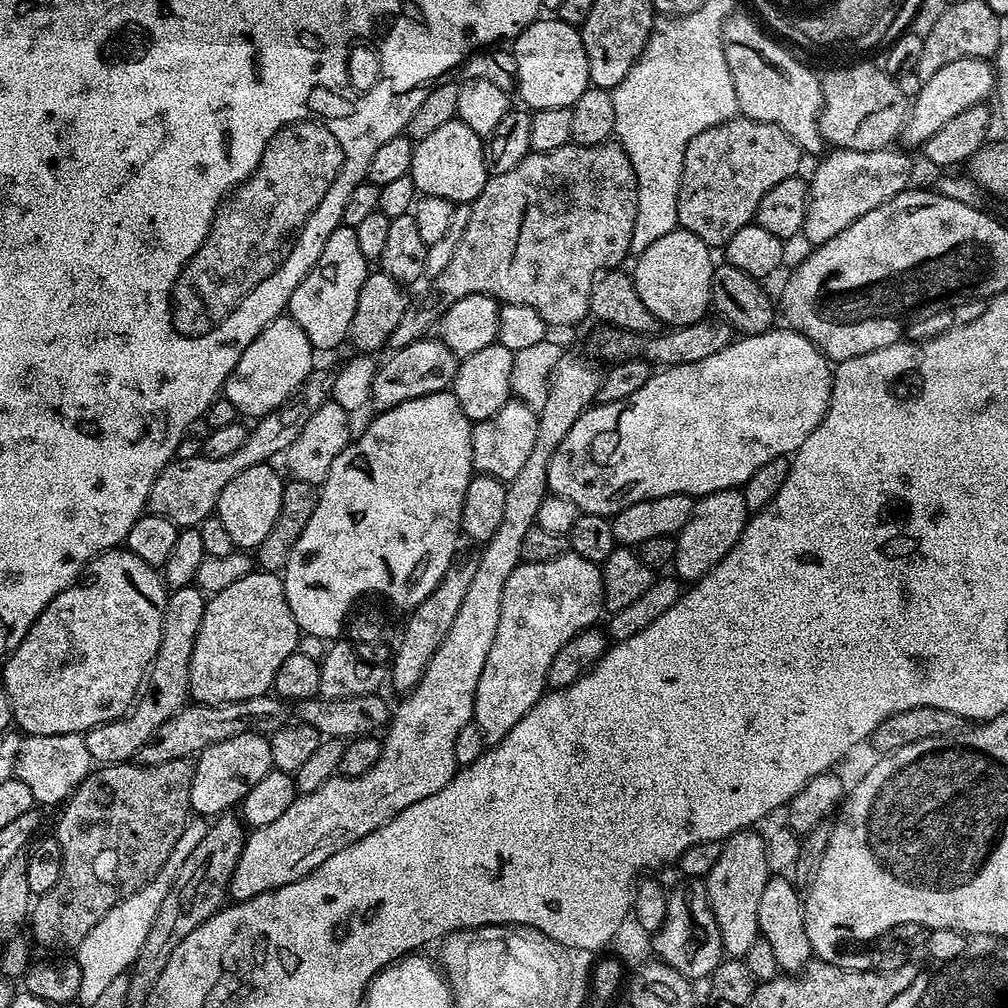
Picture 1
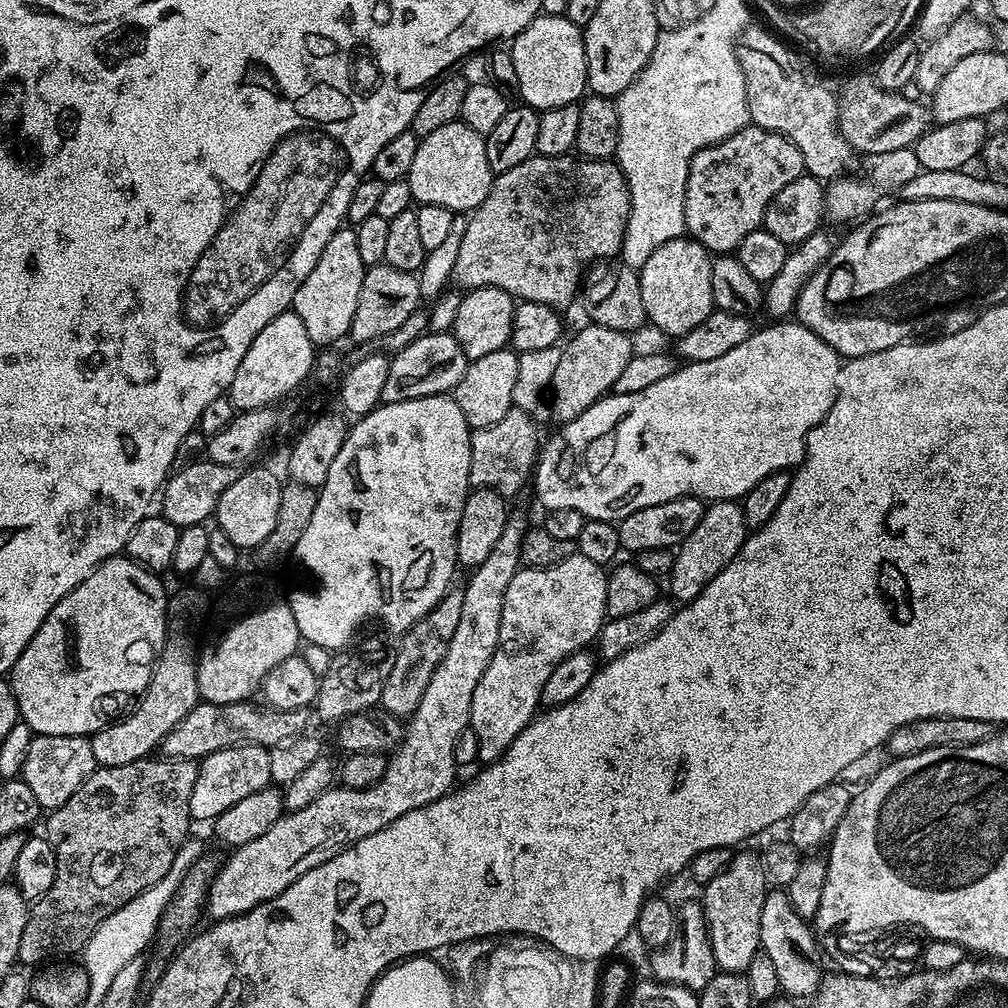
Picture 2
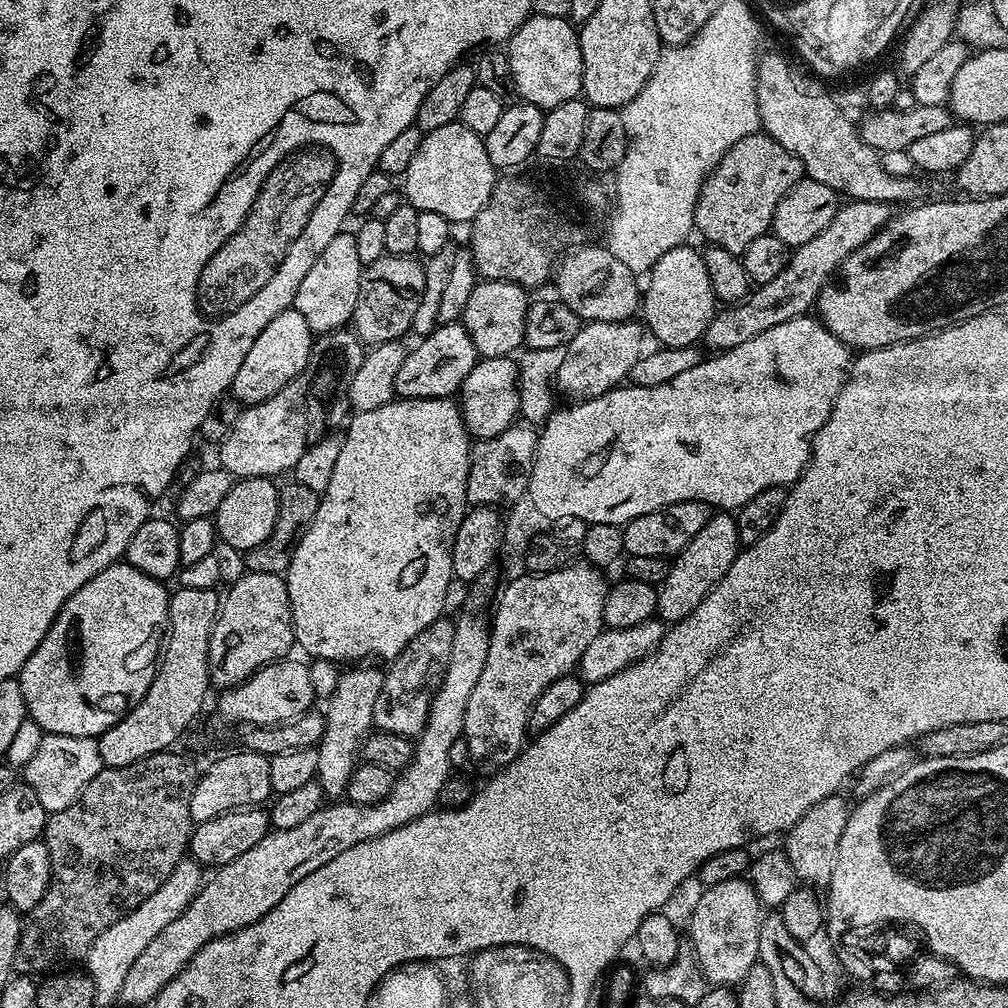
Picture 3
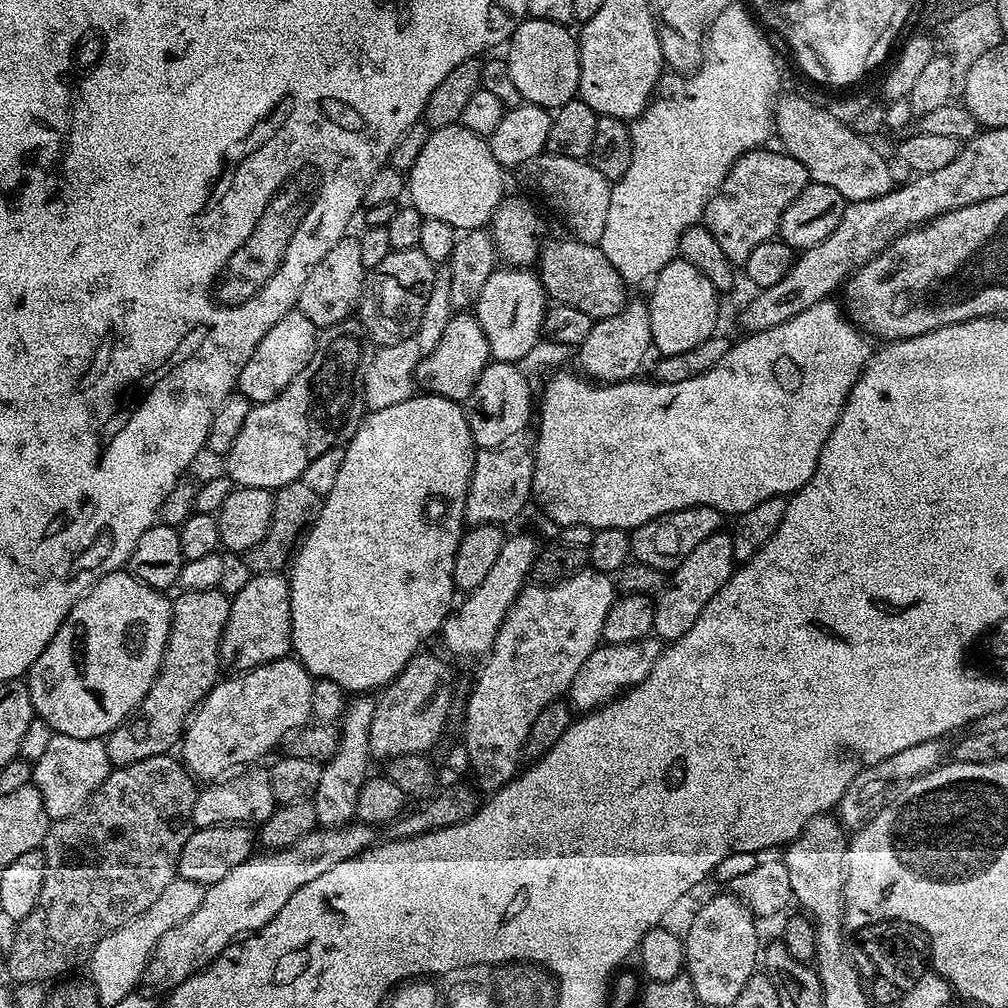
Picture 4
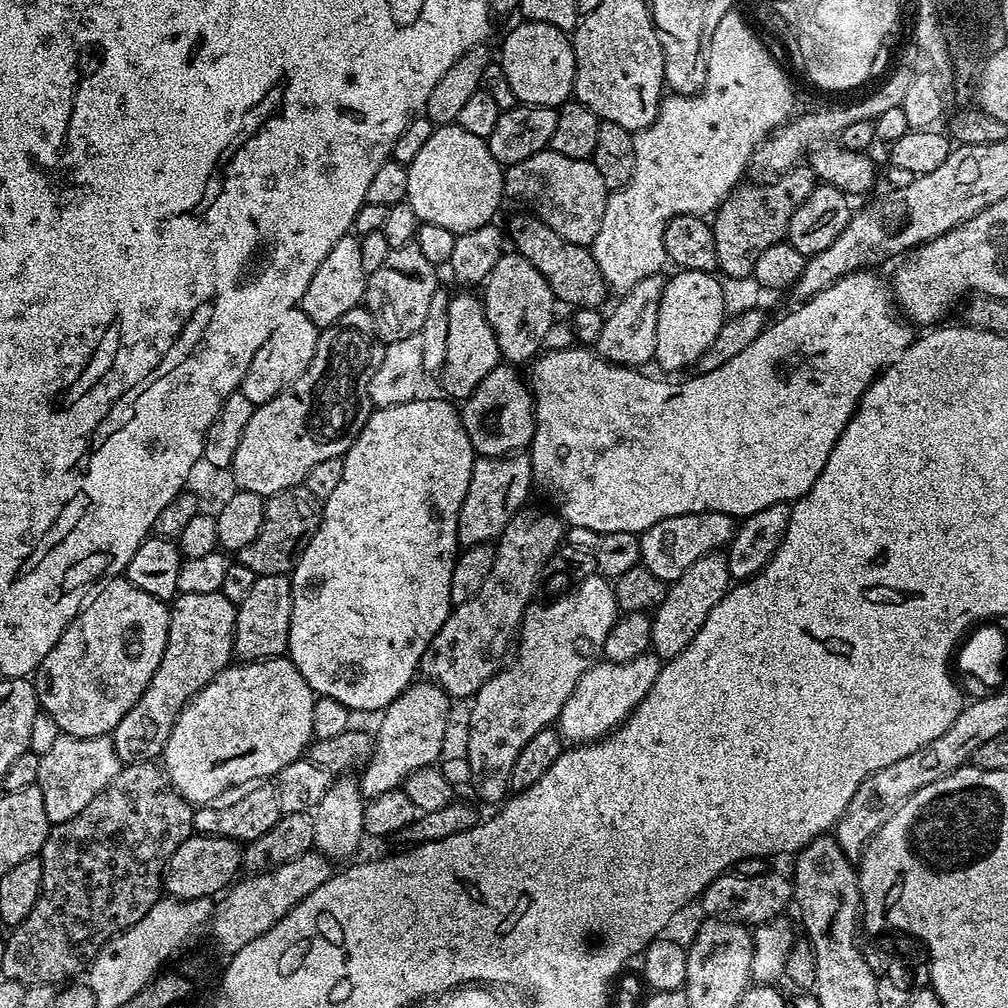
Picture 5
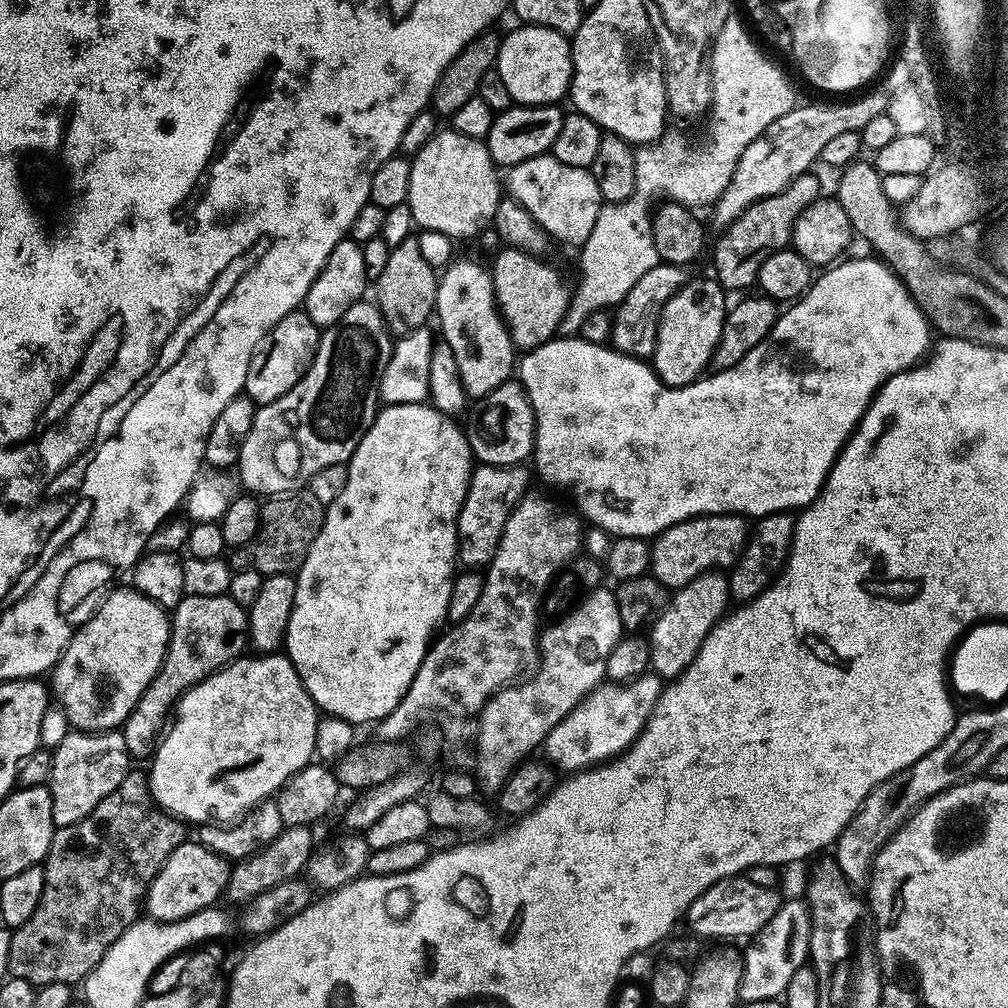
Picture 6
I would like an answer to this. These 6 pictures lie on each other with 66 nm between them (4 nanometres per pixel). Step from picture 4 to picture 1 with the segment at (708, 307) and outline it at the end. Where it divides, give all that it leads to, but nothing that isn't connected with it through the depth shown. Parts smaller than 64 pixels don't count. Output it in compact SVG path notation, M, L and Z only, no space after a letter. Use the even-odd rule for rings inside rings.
M676 227L670 234L658 238L658 242L650 242L646 250L642 250L635 257L636 265L630 268L630 275L634 286L638 290L638 298L642 298L642 306L660 320L661 325L673 328L684 328L705 319L709 315L712 302L712 260L713 249L698 234L690 234L685 228Z

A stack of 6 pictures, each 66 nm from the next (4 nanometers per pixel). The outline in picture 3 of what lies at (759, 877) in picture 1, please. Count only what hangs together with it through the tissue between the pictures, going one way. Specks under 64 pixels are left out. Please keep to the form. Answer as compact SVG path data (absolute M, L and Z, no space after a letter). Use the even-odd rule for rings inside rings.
M737 878L717 885L705 887L696 900L696 909L692 912L692 921L688 924L688 932L692 935L691 947L694 949L696 961L700 963L702 974L712 986L740 986L750 968L760 959L758 954L758 938L762 923L762 905L758 894L754 890L751 880Z

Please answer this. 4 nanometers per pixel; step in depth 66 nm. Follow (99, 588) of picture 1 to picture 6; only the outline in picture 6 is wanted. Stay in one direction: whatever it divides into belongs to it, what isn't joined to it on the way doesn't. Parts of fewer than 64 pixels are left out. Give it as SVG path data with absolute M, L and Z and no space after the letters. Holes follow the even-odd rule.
M131 586L115 588L101 599L92 612L92 617L78 629L74 638L70 638L66 650L60 655L60 661L52 667L50 673L51 695L60 699L57 700L59 707L64 709L69 725L81 732L119 729L130 710L134 710L146 686L150 686L150 682L158 674L168 649L172 629L169 613Z

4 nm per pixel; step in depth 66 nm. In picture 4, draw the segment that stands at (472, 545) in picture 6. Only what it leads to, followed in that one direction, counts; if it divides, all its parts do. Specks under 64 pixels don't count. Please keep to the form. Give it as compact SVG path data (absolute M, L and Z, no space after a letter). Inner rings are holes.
M521 434L512 437L511 440L507 440L502 446L494 446L493 448L481 448L476 453L474 458L474 466L472 467L472 473L470 474L470 482L468 483L468 497L466 498L466 506L464 507L464 519L469 525L473 524L499 524L501 526L507 525L507 520L512 520L520 511L523 510L527 504L530 504L532 500L532 479L534 478L534 458L536 453L534 451L534 440L531 435Z

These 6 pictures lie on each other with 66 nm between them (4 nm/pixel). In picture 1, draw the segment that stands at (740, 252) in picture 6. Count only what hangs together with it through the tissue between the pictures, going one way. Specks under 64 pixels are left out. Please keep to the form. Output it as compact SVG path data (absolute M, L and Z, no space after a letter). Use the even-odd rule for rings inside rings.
M737 118L702 130L702 134L690 138L682 162L678 190L679 227L685 228L690 234L698 234L698 238L702 238L702 242L709 246L727 244L734 234L738 234L738 230L742 230L742 226L755 221L758 202L762 202L762 194L766 194L766 190L771 190L778 186L778 182L801 171L800 158L802 151L794 137L786 130L766 122Z

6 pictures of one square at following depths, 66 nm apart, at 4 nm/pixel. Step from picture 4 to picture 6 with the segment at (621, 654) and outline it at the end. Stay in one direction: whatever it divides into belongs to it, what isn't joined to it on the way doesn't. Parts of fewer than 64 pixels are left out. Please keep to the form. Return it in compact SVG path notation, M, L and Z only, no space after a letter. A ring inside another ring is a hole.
M651 670L624 684L601 684L582 703L574 706L574 710L570 710L570 714L566 714L566 718L554 726L554 730L550 730L542 745L542 752L548 755L547 763L553 769L561 768L561 773L571 774L603 764L627 752L638 734L642 734L661 691L661 677Z

